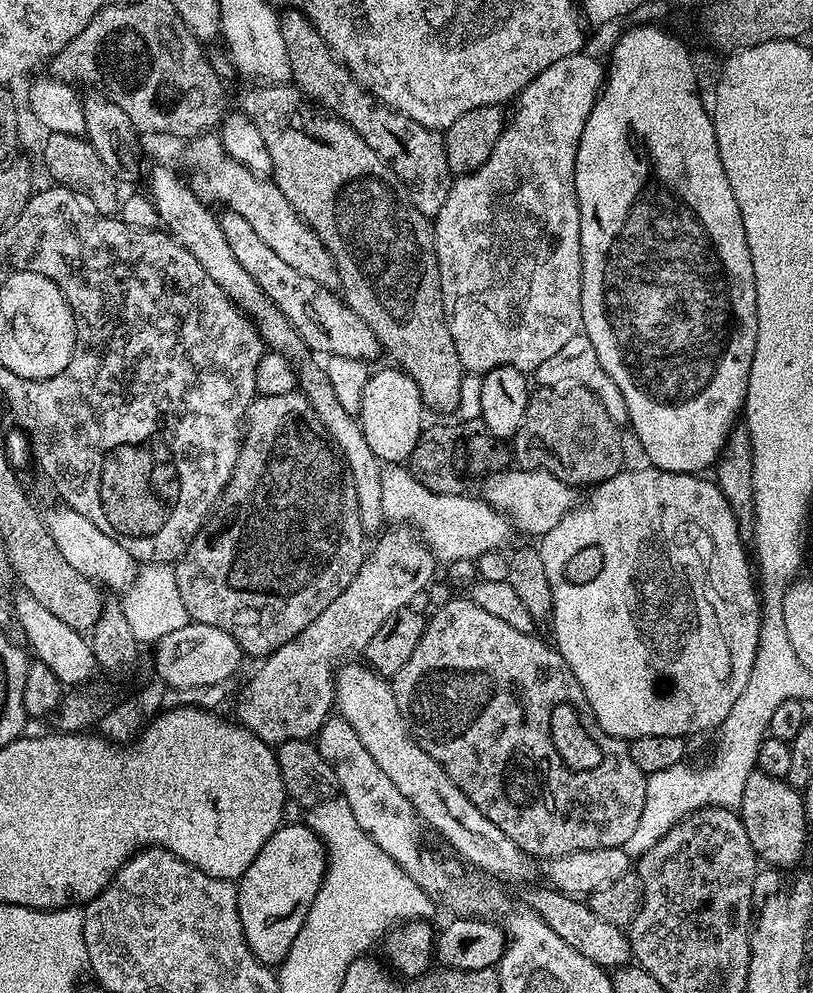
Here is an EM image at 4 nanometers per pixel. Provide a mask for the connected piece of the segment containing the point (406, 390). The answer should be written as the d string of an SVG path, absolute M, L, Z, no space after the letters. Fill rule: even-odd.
M391 367L369 375L358 419L363 437L375 456L386 464L402 464L411 456L424 429L424 407L417 383L403 369Z

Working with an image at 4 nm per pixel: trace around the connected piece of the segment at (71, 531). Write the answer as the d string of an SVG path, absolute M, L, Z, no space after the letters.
M63 502L57 505L57 508L43 513L44 525L50 530L50 538L54 538L58 550L62 550L66 562L70 562L70 566L74 566L78 574L82 574L93 584L103 586L105 589L108 587L112 591L109 593L127 592L136 577L138 561L124 547L118 546L118 542L114 542L110 534L102 534L102 530L98 530L98 526L90 522L90 518L82 518L78 510L68 507Z

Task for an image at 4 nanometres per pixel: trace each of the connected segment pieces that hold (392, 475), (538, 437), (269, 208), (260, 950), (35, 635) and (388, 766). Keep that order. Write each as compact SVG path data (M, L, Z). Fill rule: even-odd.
M392 466L381 475L382 484L382 514L385 521L392 526L407 526L415 530L420 539L440 562L453 560L471 560L476 562L480 556L487 552L503 549L504 543L514 533L514 525L507 516L503 516L498 510L494 510L483 498L472 497L472 494L451 496L450 494L438 494L431 492L422 482L413 478L411 471L404 466Z
M537 387L528 397L526 418L514 437L514 460L521 468L549 472L573 486L595 486L614 478L625 467L620 432L621 425L613 422L590 390Z
M197 134L187 141L188 149L184 152L184 164L192 171L190 187L198 199L209 206L224 204L227 211L234 214L242 214L246 222L250 222L251 228L298 274L318 282L322 286L333 290L339 289L338 266L334 266L334 258L330 250L314 234L312 227L301 218L286 202L286 194L271 179L254 174L250 169L230 156L224 149L219 135L204 136Z
M281 823L277 832L264 843L262 850L258 850L258 858L250 862L250 866L240 877L236 893L242 930L250 950L264 964L279 966L286 954L290 954L291 941L298 930L302 930L302 922L306 922L306 914L322 886L327 862L328 853L324 851L324 843L307 823Z
M17 591L16 604L14 600L14 620L24 631L24 636L28 639L27 647L35 659L41 660L65 686L84 686L88 679L95 672L98 672L96 655L92 649L89 637L85 633L74 630L66 626L55 614L50 614L50 610L45 610L40 603L28 592Z
M352 662L341 663L336 673L335 711L354 726L362 744L370 750L370 758L374 758L386 778L398 786L421 821L434 828L463 857L460 857L463 861L469 860L476 867L508 880L530 879L533 861L528 854L506 838L506 834L502 834L502 830L498 830L498 826L494 826L494 822L490 822L490 818L486 818L482 810L462 794L450 774L446 774L446 770L442 770L442 766L438 766L438 762L418 746L407 718L402 710L398 710L391 683L363 663L348 663Z

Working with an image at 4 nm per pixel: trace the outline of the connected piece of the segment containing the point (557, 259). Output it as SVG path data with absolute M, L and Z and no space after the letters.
M578 51L572 56L558 58L554 66L546 66L534 82L530 82L521 90L510 108L506 127L494 142L494 150L490 150L490 158L478 166L478 170L457 175L452 182L452 189L442 206L442 210L434 217L436 233L436 257L438 258L438 274L442 286L442 302L444 313L448 319L450 338L454 338L454 346L458 350L458 358L462 362L465 373L483 374L498 366L514 366L525 374L535 373L546 358L558 354L570 338L581 335L582 322L582 254L580 253L580 207L576 197L574 182L574 166L578 154L578 142L582 138L582 130L586 126L586 118L590 118L590 110L600 97L600 90L606 83L606 68L592 56L584 56Z

